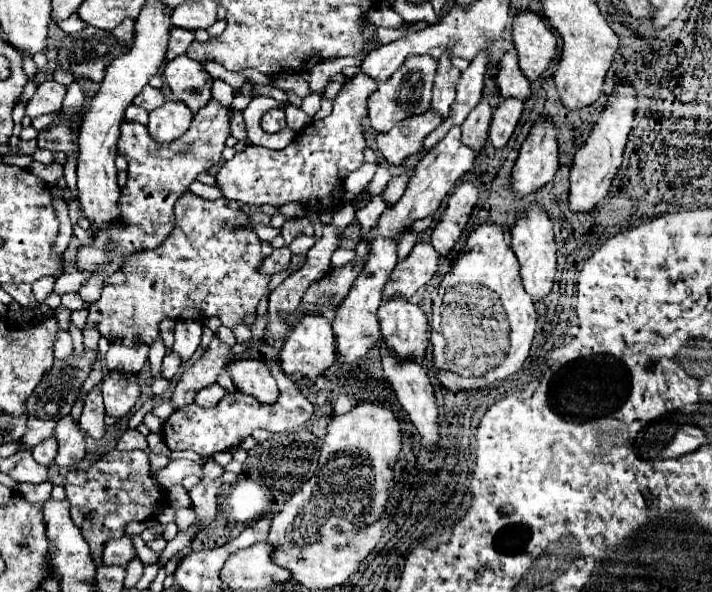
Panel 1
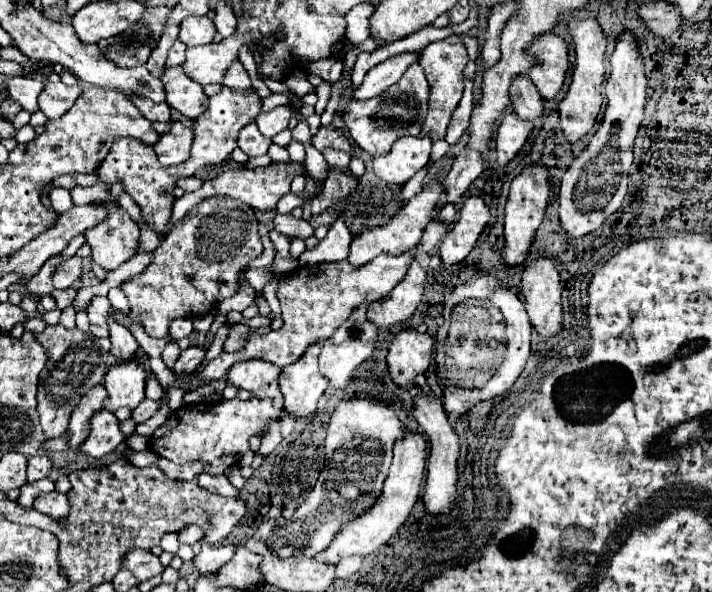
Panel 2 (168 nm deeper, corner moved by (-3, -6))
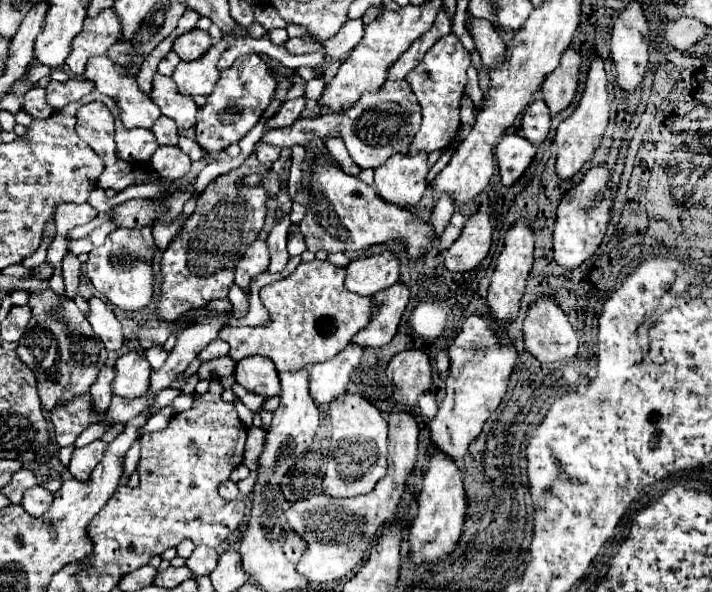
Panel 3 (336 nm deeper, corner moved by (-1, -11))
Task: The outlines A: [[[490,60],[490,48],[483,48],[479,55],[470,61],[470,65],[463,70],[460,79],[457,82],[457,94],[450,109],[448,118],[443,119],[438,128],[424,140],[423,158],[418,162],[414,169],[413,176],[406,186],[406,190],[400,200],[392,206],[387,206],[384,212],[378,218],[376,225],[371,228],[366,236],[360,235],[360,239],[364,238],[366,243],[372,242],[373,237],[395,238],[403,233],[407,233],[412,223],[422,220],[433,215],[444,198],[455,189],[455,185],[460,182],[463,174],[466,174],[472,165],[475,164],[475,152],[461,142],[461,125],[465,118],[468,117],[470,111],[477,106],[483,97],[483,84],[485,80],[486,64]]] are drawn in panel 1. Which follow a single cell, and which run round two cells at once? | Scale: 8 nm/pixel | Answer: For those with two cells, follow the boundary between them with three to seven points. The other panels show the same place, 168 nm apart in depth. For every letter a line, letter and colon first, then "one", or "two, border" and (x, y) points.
A: two, border (459, 123), (455, 124), (434, 146), (424, 152)

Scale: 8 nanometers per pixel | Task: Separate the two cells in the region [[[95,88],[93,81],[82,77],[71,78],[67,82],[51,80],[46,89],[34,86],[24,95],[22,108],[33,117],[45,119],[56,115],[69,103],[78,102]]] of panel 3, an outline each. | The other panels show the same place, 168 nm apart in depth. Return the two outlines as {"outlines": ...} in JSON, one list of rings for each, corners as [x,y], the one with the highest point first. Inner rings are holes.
{"outlines":[[[[82,77],[71,78],[67,82],[51,80],[46,88],[46,103],[54,109],[62,110],[69,103],[78,102],[95,88],[93,81]]],[[[34,86],[24,95],[22,108],[33,117],[32,119],[45,119],[56,115],[57,109],[46,103],[46,89]]]]}

